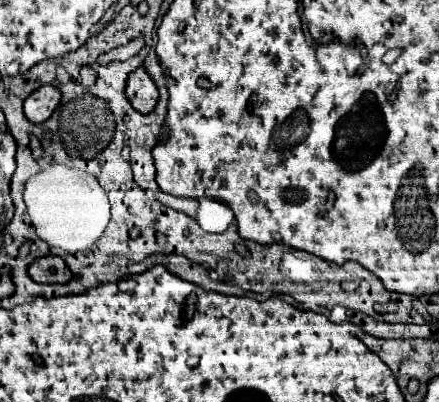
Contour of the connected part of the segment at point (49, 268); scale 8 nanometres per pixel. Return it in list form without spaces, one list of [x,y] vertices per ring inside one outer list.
[[[42,256],[28,266],[28,274],[38,284],[66,284],[70,280],[70,268],[60,256]]]

